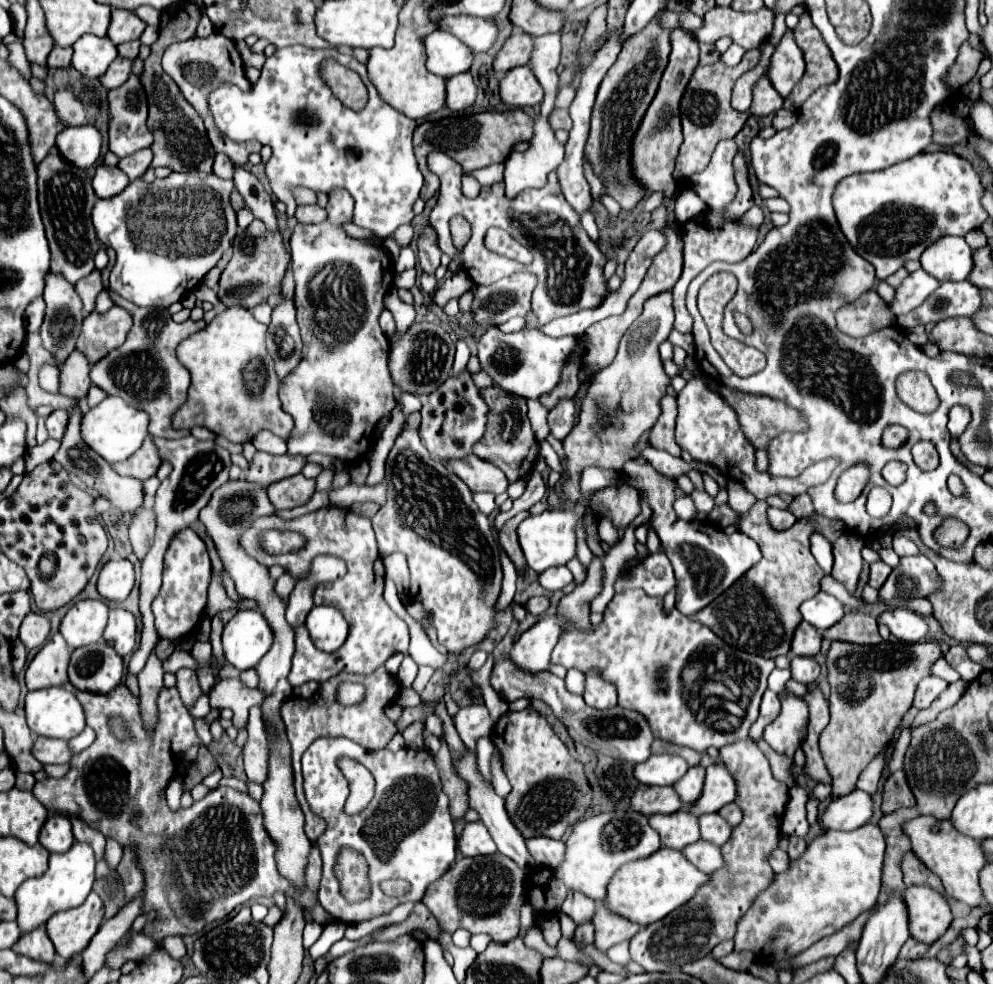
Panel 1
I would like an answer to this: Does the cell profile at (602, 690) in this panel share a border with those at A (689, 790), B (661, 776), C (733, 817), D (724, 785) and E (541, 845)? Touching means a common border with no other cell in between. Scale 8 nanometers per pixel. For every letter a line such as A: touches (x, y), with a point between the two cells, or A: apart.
A: apart
B: apart
C: apart
D: apart
E: apart

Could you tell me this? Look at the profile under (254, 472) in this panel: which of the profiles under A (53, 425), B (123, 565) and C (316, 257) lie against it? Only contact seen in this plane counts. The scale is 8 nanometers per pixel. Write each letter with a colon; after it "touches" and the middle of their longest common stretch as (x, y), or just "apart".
A: apart
B: apart
C: touches (297, 454)

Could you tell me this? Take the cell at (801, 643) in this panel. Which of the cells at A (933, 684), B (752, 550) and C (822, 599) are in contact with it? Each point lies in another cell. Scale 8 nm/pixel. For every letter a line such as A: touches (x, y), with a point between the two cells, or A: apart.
A: apart
B: apart
C: touches (812, 626)

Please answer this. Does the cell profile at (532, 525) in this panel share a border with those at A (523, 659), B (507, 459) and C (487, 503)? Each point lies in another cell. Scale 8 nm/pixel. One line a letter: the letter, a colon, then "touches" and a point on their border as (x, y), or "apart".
A: apart
B: apart
C: apart

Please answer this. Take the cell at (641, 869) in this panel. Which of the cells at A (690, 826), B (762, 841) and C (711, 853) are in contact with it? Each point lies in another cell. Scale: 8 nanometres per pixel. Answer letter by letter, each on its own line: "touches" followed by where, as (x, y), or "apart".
A: touches (671, 849)
B: touches (680, 906)
C: touches (694, 864)

